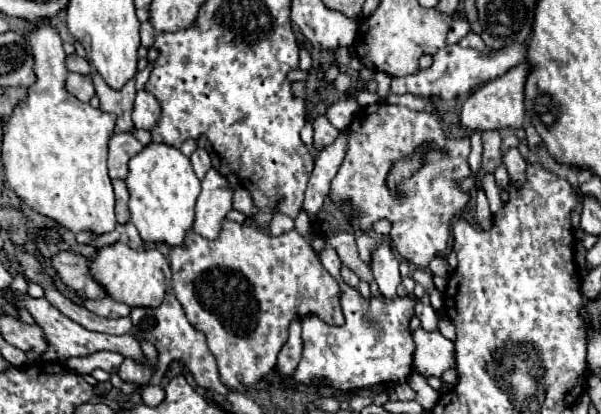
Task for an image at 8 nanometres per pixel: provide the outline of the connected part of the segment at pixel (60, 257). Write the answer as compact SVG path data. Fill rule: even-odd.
M59 251L51 257L53 269L59 273L67 287L73 287L83 299L101 299L103 287L89 275L89 263L75 251Z

